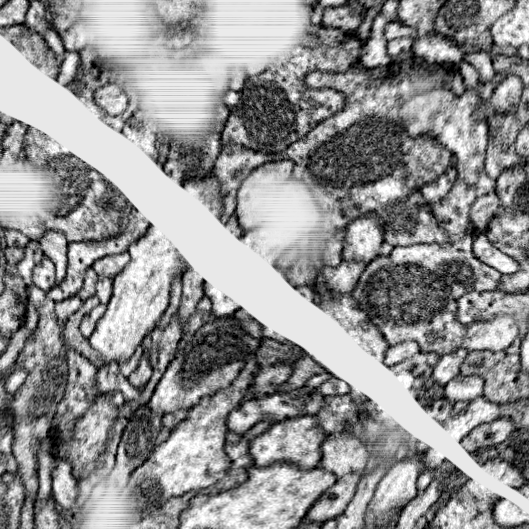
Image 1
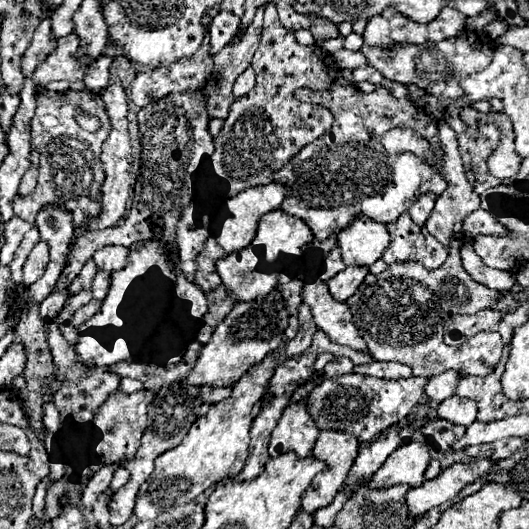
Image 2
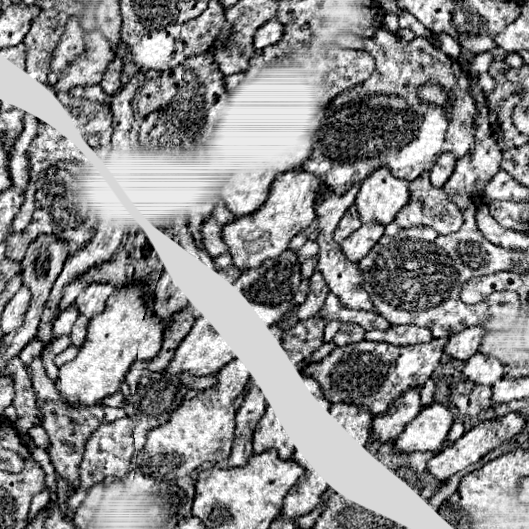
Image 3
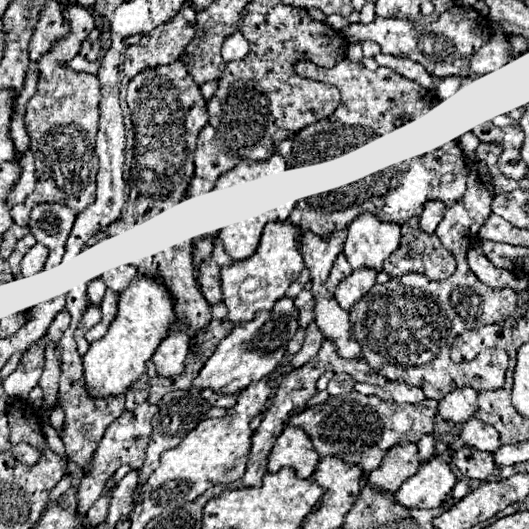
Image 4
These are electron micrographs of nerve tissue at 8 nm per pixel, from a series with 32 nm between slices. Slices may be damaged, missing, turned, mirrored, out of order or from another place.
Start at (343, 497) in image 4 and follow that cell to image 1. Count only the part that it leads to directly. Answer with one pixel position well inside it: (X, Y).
(346, 454)

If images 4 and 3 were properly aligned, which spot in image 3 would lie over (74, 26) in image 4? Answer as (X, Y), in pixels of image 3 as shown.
(96, 52)

